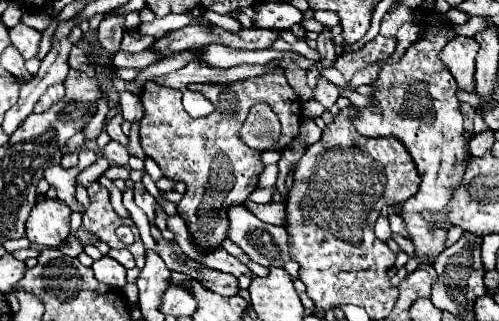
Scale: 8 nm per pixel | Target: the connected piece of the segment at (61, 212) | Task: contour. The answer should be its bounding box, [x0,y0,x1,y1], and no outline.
[26,199,70,247]

